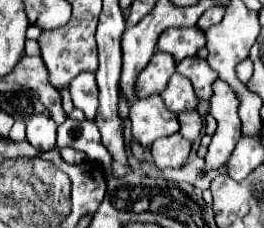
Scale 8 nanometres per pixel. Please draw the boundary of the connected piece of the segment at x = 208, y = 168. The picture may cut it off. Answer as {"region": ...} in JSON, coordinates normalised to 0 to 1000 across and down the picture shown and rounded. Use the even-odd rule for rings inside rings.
{"region":[[[818,351],[803,386],[811,386],[811,421],[795,430],[795,500],[818,518],[826,561],[788,640],[765,763],[803,763],[856,719],[894,623],[909,614],[909,561],[917,561],[894,491],[902,430],[886,395],[841,351]]]}

